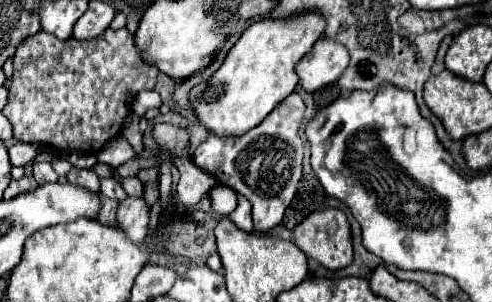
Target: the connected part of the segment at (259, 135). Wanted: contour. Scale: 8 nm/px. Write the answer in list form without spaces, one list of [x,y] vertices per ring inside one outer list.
[[[294,91],[254,129],[234,139],[208,135],[208,139],[192,155],[196,167],[212,173],[216,181],[222,179],[226,187],[244,195],[252,203],[252,219],[258,233],[268,233],[282,223],[284,211],[292,203],[298,181],[302,179],[304,145],[298,131],[304,109],[302,97]]]

